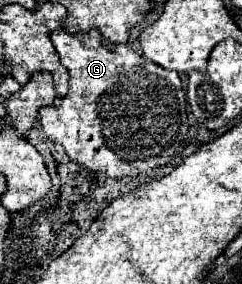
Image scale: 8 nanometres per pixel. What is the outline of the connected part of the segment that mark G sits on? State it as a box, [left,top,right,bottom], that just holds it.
[39,29,191,179]

